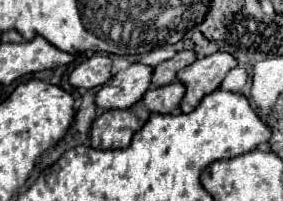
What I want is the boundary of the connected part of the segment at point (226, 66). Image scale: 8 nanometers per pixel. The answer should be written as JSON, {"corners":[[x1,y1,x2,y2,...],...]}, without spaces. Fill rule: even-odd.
{"corners":[[217,52,205,58,195,60,191,66,179,70,177,80,185,86,185,96,179,104,179,110,183,114,189,114,195,110,195,106,201,102,203,96,215,92,227,72,237,66,237,60,227,52]]}

